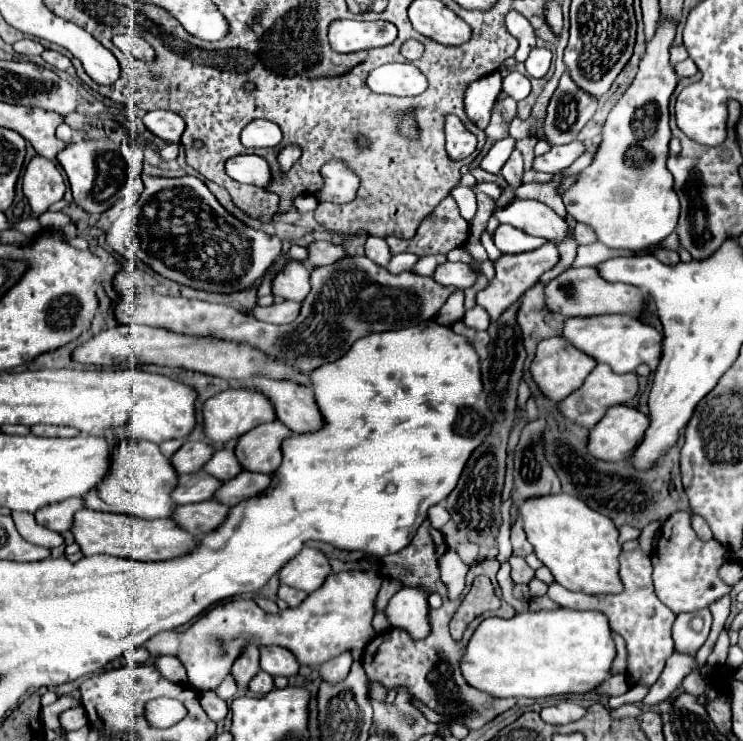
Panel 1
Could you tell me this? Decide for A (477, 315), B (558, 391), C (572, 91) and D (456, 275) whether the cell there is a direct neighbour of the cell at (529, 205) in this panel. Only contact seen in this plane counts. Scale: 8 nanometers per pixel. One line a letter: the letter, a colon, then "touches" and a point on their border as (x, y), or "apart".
A: apart
B: apart
C: apart
D: apart

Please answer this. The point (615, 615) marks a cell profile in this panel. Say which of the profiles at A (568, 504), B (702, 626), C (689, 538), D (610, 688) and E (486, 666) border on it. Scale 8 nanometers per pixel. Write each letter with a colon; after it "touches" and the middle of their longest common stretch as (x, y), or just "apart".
A: touches (597, 594)
B: touches (671, 633)
C: touches (655, 592)
D: touches (628, 678)
E: touches (593, 611)

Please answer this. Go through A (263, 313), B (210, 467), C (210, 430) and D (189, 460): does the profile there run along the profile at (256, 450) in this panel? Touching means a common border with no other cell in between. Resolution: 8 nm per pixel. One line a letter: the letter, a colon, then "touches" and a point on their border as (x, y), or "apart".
A: apart
B: touches (237, 460)
C: touches (255, 426)
D: apart

